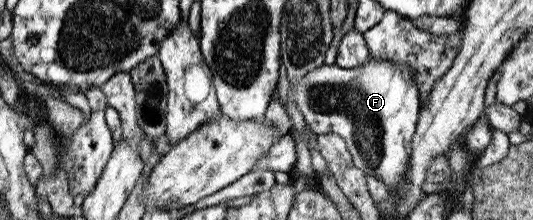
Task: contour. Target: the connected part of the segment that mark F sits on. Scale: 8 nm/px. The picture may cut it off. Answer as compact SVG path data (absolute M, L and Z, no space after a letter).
M373 59L353 69L343 69L337 64L323 64L308 71L300 80L289 79L288 97L294 99L297 109L310 129L317 134L337 133L347 145L353 165L363 171L365 176L377 176L389 192L407 196L407 169L411 158L412 137L416 132L420 114L419 89L415 83L415 74L409 67L401 67L386 59Z

